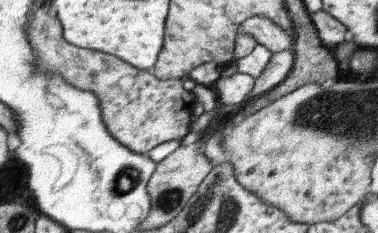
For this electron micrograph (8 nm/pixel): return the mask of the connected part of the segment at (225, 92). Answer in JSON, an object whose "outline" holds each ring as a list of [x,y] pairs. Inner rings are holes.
{"outline":[[[233,74],[229,78],[218,79],[211,87],[217,92],[217,104],[227,106],[247,101],[251,89],[255,88],[255,78],[249,74]]]}

